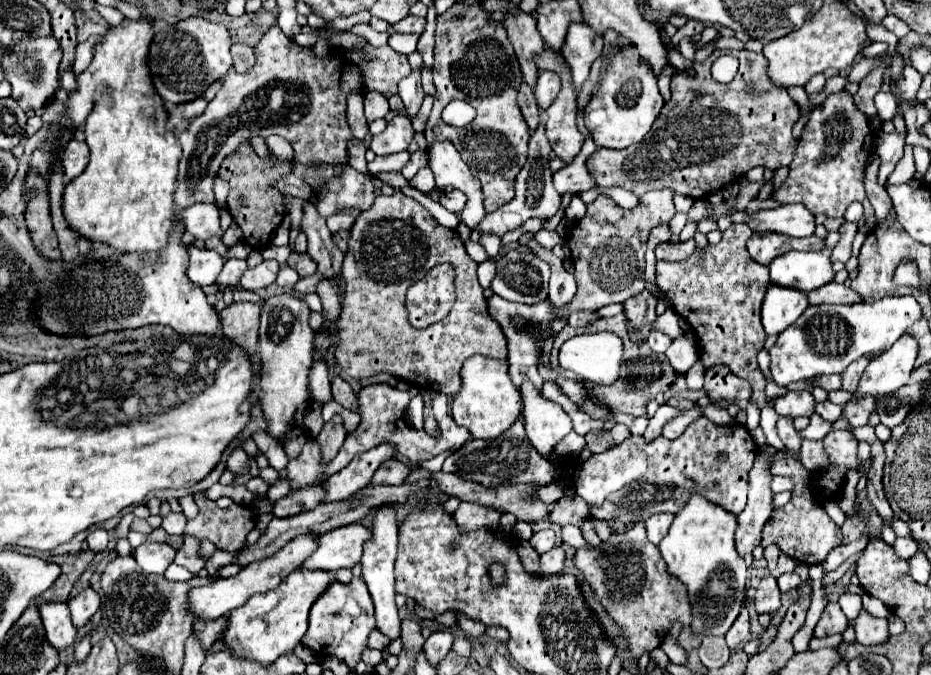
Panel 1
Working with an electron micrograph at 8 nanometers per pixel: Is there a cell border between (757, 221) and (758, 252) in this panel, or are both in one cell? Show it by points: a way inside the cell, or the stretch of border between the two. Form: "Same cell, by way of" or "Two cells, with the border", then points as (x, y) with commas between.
Two cells, with the border (753, 232), (758, 232), (761, 234), (764, 234), (765, 232), (774, 232), (777, 234), (787, 235), (795, 238), (811, 237), (814, 234)

